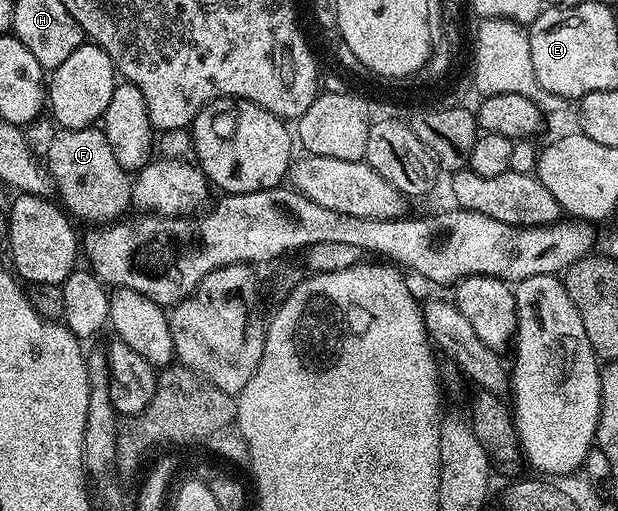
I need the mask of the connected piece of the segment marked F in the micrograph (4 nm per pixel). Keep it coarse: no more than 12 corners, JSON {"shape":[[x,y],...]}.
{"shape":[[100,127],[57,130],[47,155],[60,203],[117,222],[134,181]]}

